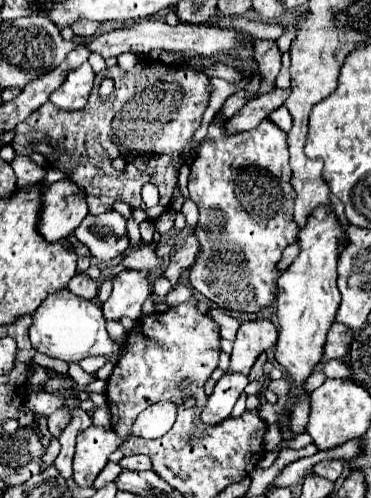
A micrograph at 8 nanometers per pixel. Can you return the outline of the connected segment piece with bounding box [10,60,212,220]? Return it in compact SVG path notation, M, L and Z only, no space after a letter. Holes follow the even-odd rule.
M142 60L132 70L112 66L96 74L94 90L82 110L68 112L46 102L16 126L10 144L20 154L22 140L28 154L38 152L50 164L60 166L66 178L84 190L92 214L112 210L116 200L124 200L132 208L146 210L148 218L156 220L170 206L172 188L182 164L180 150L188 148L194 130L202 122L208 104L208 88L212 88L208 76L194 70L172 68L156 60ZM104 78L114 82L114 90L106 100L100 100L96 84ZM118 156L126 160L126 172L112 168L112 160ZM148 182L160 190L160 202L154 208L146 208L140 196L140 188Z

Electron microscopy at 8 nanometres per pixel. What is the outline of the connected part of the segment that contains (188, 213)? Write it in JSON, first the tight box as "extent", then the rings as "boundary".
{"extent":[182,198,198,228],"boundary":[[[188,198],[186,202],[184,202],[184,206],[182,206],[182,214],[186,216],[186,220],[188,220],[188,228],[194,228],[196,226],[196,220],[198,220],[198,208],[196,208],[196,204]]]}

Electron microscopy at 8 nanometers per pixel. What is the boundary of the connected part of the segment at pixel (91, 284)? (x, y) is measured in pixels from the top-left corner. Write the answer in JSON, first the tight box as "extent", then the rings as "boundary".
{"extent":[68,274,98,300],"boundary":[[[76,274],[76,276],[70,280],[68,290],[70,290],[72,294],[84,298],[84,300],[92,300],[92,298],[98,294],[98,284],[96,284],[92,278],[88,278],[86,274]]]}

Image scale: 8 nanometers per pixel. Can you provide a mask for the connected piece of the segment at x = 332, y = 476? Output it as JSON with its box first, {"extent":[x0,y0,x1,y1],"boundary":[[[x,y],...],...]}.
{"extent":[312,460,344,482],"boundary":[[[322,460],[322,462],[318,462],[312,470],[314,470],[318,476],[328,478],[328,480],[334,482],[334,480],[342,474],[342,470],[344,470],[344,460]]]}

